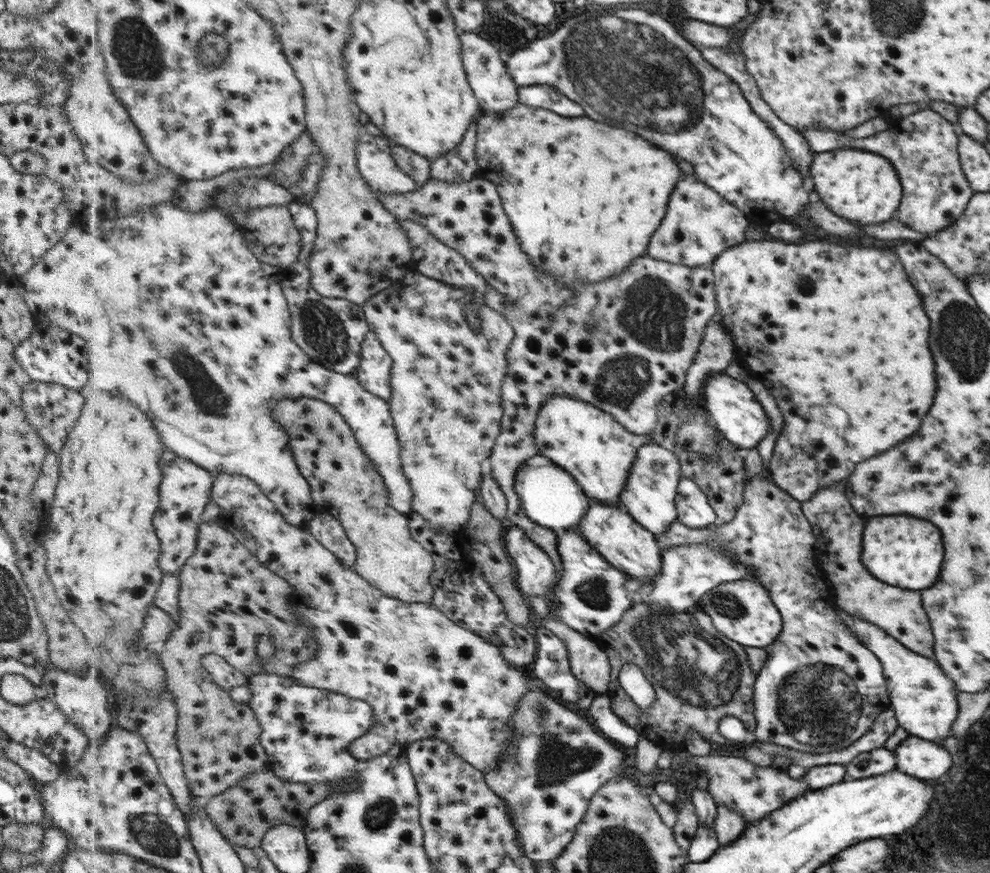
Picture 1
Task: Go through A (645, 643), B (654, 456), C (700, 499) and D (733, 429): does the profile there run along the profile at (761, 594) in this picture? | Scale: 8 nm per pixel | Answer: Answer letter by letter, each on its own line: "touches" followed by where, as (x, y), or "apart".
A: touches (734, 640)
B: apart
C: apart
D: apart

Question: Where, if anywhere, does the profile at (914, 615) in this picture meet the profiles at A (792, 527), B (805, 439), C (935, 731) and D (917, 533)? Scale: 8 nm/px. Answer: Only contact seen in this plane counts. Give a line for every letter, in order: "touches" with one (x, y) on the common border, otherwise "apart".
A: touches (810, 526)
B: touches (823, 487)
C: touches (884, 631)
D: touches (873, 575)

